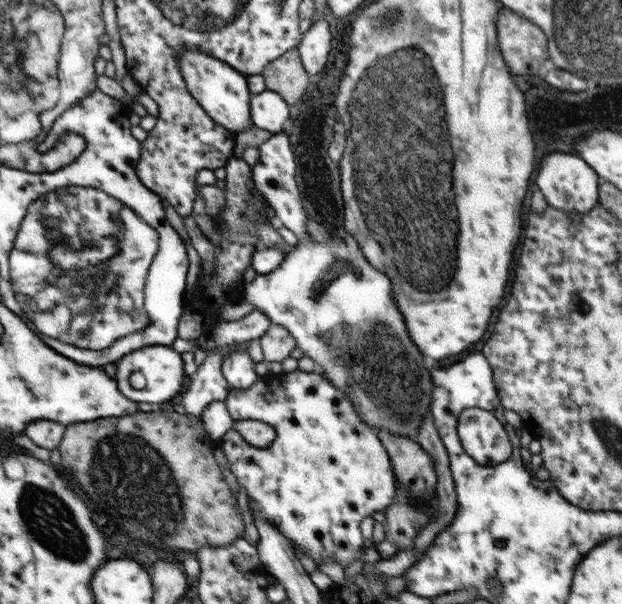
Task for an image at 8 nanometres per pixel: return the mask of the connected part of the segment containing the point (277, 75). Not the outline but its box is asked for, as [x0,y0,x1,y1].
[261,47,310,104]

